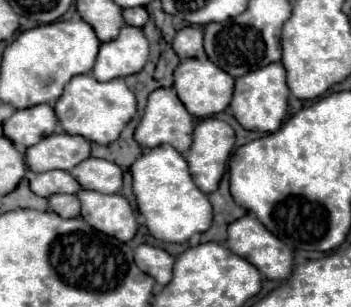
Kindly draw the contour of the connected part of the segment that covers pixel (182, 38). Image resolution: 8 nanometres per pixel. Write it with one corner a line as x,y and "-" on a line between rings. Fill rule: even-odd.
184,27
176,33
172,47
180,59
190,59
190,57
206,59
206,53
202,49
202,37
204,35
200,27

